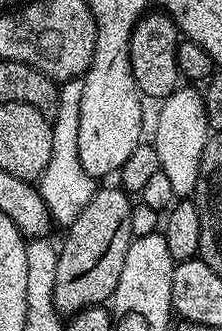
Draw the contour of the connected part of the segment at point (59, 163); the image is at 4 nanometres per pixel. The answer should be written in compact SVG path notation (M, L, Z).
M63 96L58 102L57 112L53 114L52 124L52 159L48 159L48 167L40 180L36 189L40 194L41 204L50 212L50 217L61 227L69 227L88 207L96 188L95 178L84 171L84 163L80 163L80 151L78 150L78 132L80 131L80 103L77 96Z

